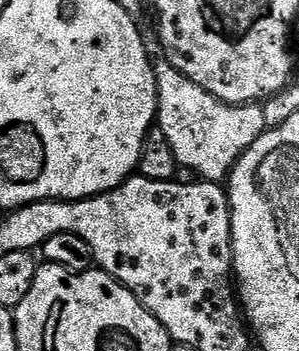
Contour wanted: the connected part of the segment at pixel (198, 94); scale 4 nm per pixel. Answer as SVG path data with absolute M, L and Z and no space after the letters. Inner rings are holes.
M169 62L154 64L158 87L158 118L156 126L164 130L172 154L181 167L192 170L206 182L222 182L229 177L237 162L268 127L265 107L258 104L225 104L208 90L196 86Z

